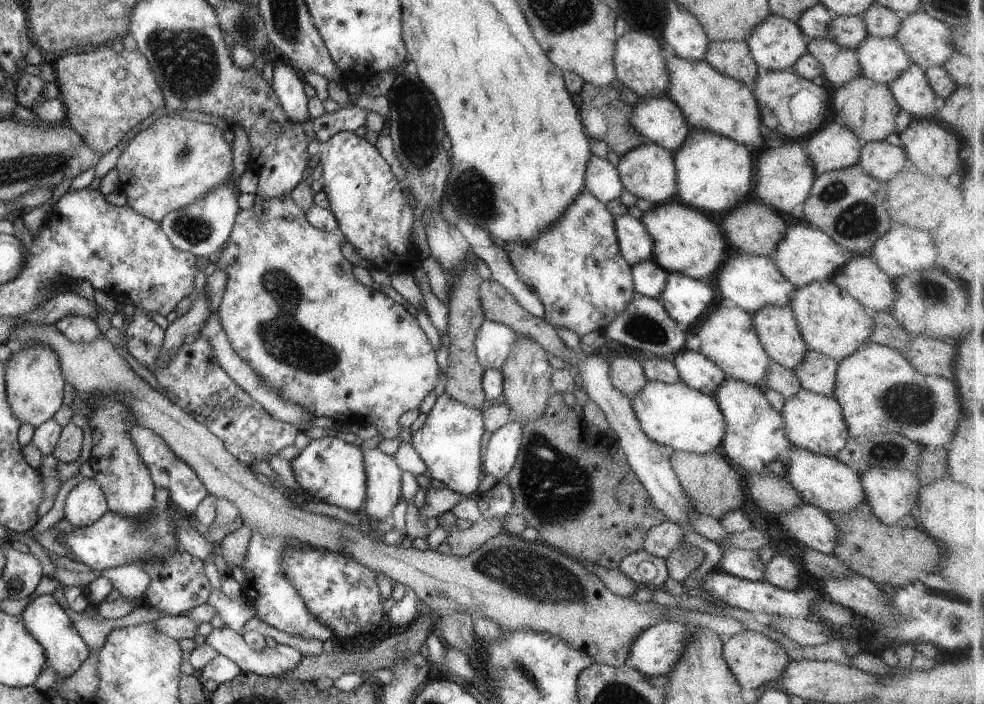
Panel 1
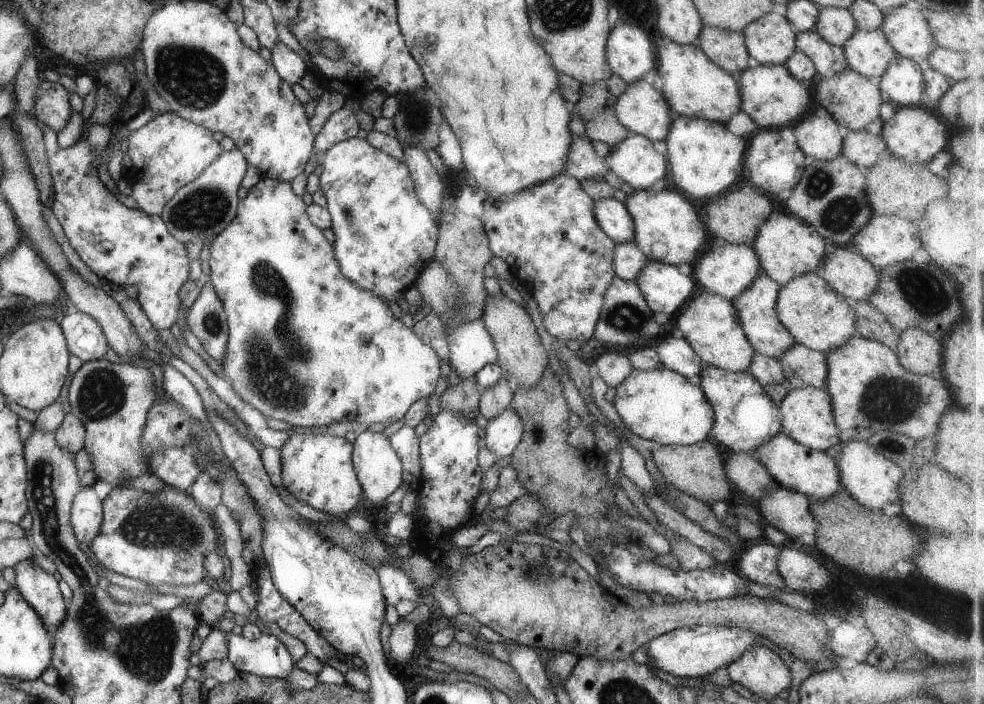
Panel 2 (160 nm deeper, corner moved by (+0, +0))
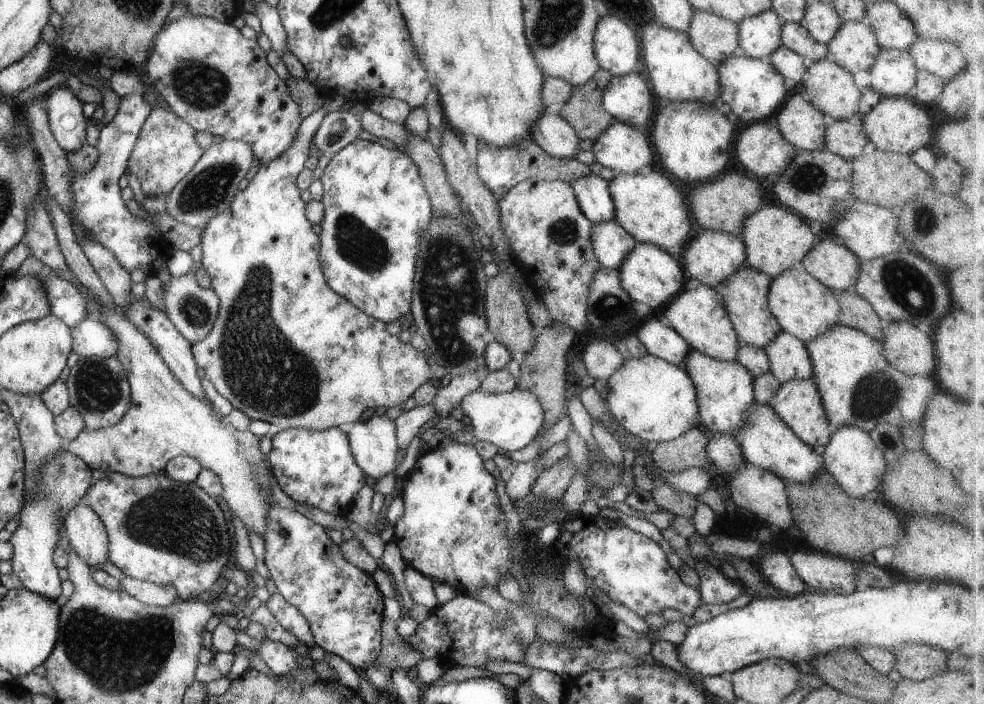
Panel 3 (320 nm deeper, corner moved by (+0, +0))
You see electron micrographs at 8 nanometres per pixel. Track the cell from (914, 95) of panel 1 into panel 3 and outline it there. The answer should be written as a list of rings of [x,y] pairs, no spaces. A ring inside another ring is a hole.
[[[882,49],[868,71],[871,89],[884,97],[906,97],[919,69],[907,50]]]

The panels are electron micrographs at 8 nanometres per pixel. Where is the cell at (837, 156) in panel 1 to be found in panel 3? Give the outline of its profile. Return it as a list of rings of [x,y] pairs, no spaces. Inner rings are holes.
[[[791,93],[772,116],[782,136],[797,150],[823,149],[826,124],[824,113],[801,94]]]

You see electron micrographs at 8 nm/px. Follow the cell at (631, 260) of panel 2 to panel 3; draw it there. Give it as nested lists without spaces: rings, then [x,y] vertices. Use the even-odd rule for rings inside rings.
[[[616,221],[594,223],[592,248],[602,267],[617,270],[624,257],[638,244]]]

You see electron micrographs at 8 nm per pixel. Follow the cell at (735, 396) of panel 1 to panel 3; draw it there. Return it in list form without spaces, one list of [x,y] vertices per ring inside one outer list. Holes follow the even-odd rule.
[[[690,348],[683,360],[684,370],[696,389],[700,426],[708,433],[732,435],[745,425],[745,414],[755,405],[753,376],[735,360],[723,361]]]

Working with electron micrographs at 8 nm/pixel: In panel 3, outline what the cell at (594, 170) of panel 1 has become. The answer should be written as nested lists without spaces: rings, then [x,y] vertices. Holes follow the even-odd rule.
[[[544,111],[531,124],[531,140],[550,156],[559,159],[575,159],[580,150],[580,138],[560,115]]]

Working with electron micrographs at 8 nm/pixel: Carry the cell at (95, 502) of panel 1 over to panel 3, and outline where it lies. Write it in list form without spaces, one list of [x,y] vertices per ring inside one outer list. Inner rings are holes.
[[[87,498],[75,506],[64,519],[63,528],[71,549],[97,570],[110,557],[107,527],[99,514],[88,506]]]

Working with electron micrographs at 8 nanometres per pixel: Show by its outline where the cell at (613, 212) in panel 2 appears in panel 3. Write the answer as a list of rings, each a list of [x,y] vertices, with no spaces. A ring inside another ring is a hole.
[[[590,173],[569,182],[582,214],[594,223],[614,221],[615,208],[608,183],[600,175]]]

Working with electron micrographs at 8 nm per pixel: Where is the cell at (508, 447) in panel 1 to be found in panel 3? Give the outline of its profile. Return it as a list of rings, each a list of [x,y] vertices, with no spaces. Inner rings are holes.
[[[516,387],[510,392],[486,394],[474,391],[467,394],[460,403],[467,423],[474,428],[474,436],[478,441],[485,440],[494,444],[500,452],[514,452],[528,446],[543,430],[545,412],[541,402],[533,392]]]

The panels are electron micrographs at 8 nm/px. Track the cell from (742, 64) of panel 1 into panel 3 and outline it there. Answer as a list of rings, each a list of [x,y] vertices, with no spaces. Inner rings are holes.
[[[696,9],[686,34],[692,46],[718,67],[728,57],[741,53],[738,31],[735,22]]]

